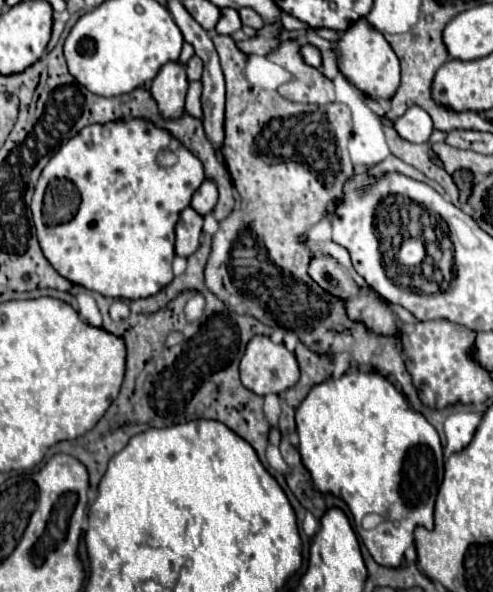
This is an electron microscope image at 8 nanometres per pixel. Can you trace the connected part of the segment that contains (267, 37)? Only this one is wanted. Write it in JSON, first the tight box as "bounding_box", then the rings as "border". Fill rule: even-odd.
{"bounding_box":[238,25,280,55],"border":[[[264,25],[264,29],[258,31],[258,37],[254,39],[248,39],[248,41],[240,41],[238,45],[242,47],[242,51],[246,55],[266,55],[268,51],[272,51],[274,47],[278,47],[280,39],[278,39],[278,33],[280,33],[280,25]]]}

